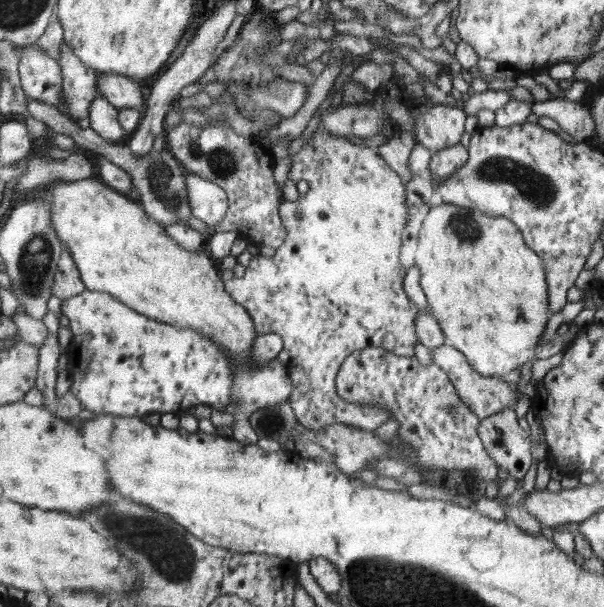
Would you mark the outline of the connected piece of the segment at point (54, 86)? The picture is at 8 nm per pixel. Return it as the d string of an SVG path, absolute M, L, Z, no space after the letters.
M37 43L22 49L19 74L28 99L36 99L61 110L62 70L57 60L50 57Z

